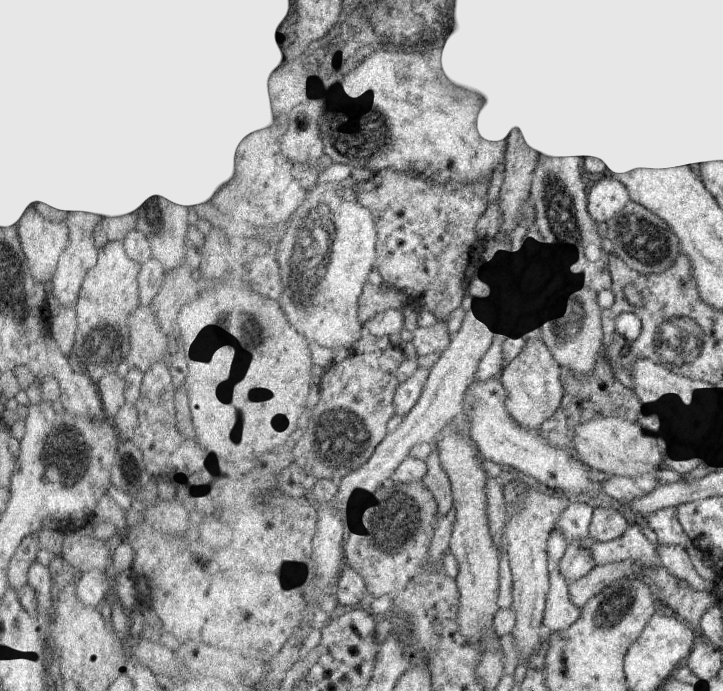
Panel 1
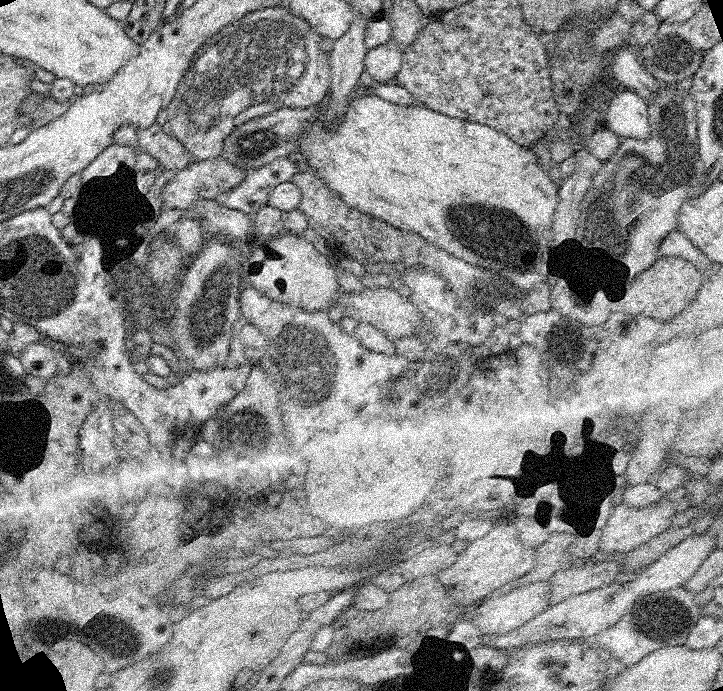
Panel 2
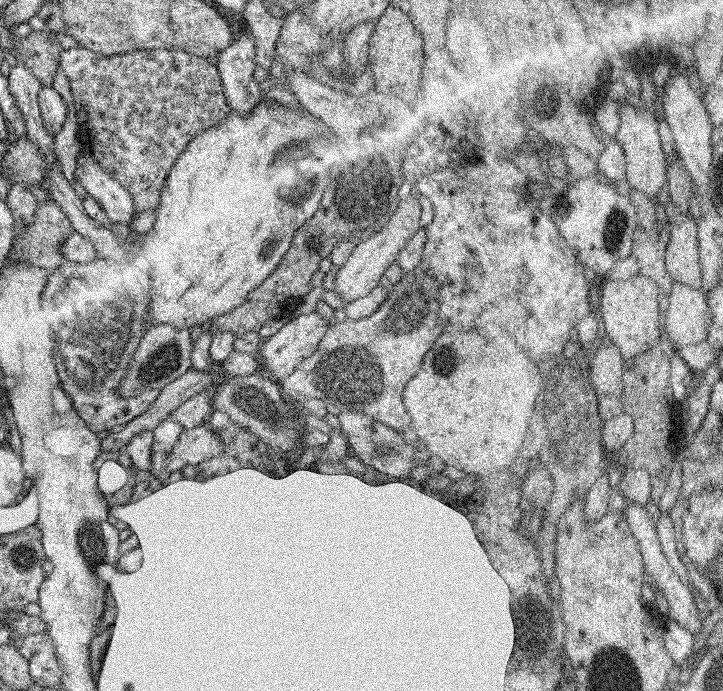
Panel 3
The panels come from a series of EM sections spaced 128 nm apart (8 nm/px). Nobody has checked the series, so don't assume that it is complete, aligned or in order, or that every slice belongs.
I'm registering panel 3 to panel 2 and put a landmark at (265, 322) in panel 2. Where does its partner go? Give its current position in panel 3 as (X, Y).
(310, 387)

